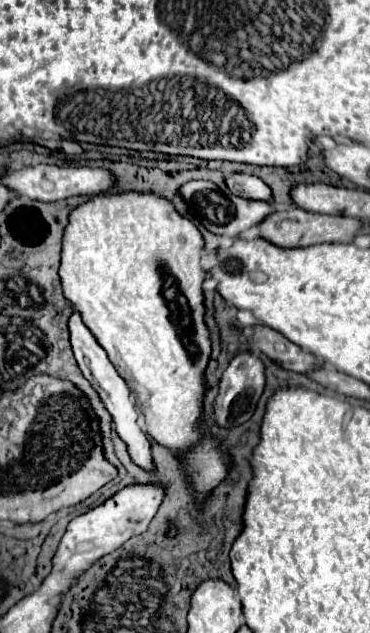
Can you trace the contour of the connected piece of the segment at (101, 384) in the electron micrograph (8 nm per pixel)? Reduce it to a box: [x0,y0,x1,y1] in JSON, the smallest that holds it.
[69,312,155,472]

